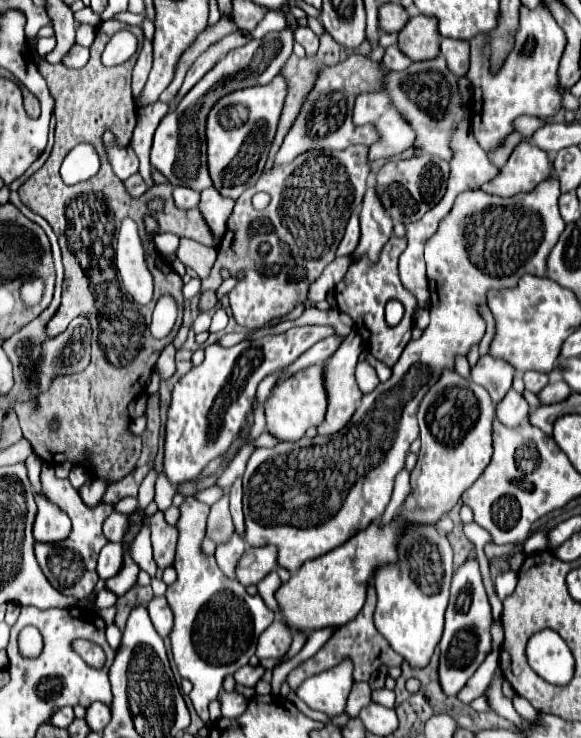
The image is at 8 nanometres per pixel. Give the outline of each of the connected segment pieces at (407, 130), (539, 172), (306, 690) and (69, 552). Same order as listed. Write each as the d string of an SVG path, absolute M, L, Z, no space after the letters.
M384 87L376 89L376 91L370 91L370 93L360 93L356 97L354 125L372 125L380 135L380 139L374 145L370 145L368 161L396 157L396 155L404 153L406 149L410 149L414 145L414 141L416 141L416 131L410 127L406 117L392 105L392 99L390 99L390 95L388 95L388 91Z
M520 141L500 173L482 185L482 191L498 197L528 193L550 173L552 165L548 155L530 141Z
M344 659L340 665L308 677L296 695L316 711L324 711L334 717L344 713L348 693L352 689L352 661Z
M45 462L42 465L42 471L40 471L40 483L42 483L44 495L70 517L72 531L64 541L58 541L58 543L40 543L40 541L36 541L36 545L34 545L36 559L38 559L44 575L48 577L50 585L54 589L58 589L60 593L72 595L76 599L88 597L98 583L96 557L98 557L100 549L108 543L102 537L102 523L104 523L104 517L108 517L114 511L112 505L104 505L104 503L100 503L96 507L84 505L84 501L80 499L80 493L76 489L80 489L86 483L88 477L90 477L90 473L84 467L74 467L72 473L68 475L70 481L68 479L58 479L58 477L54 477L54 466Z

